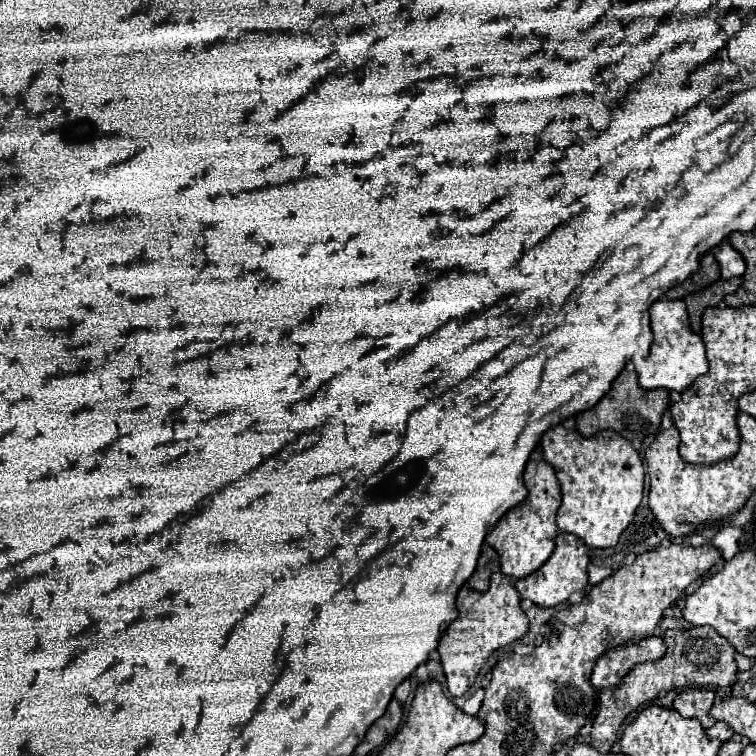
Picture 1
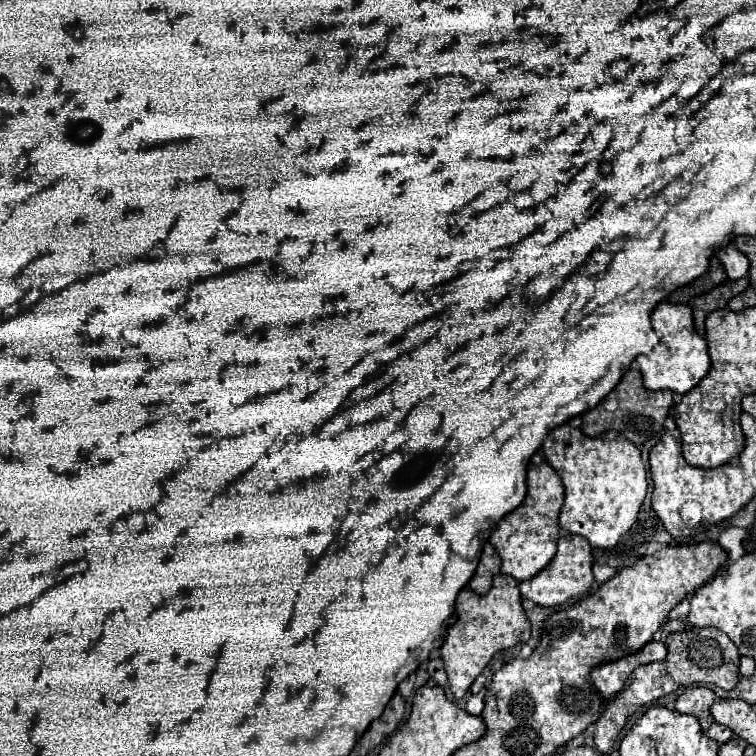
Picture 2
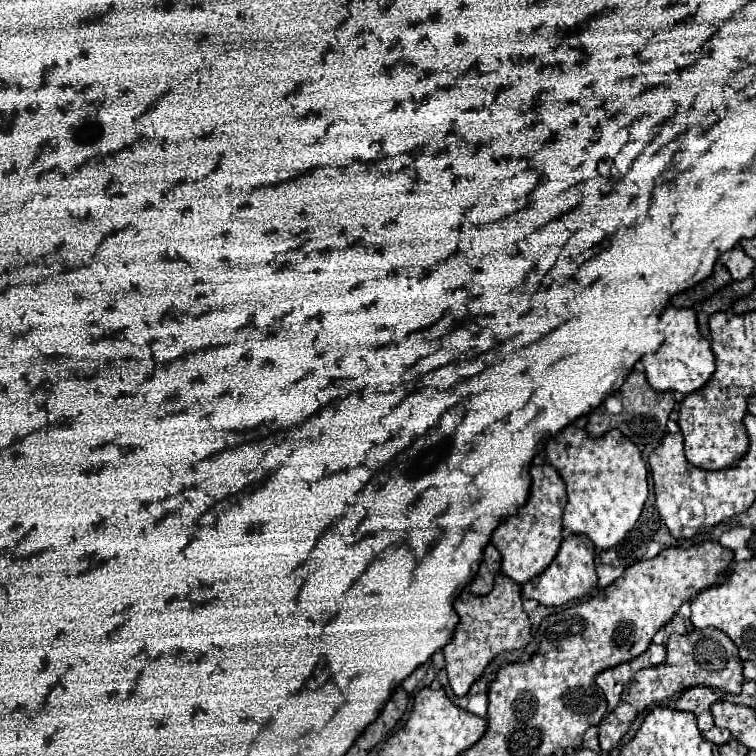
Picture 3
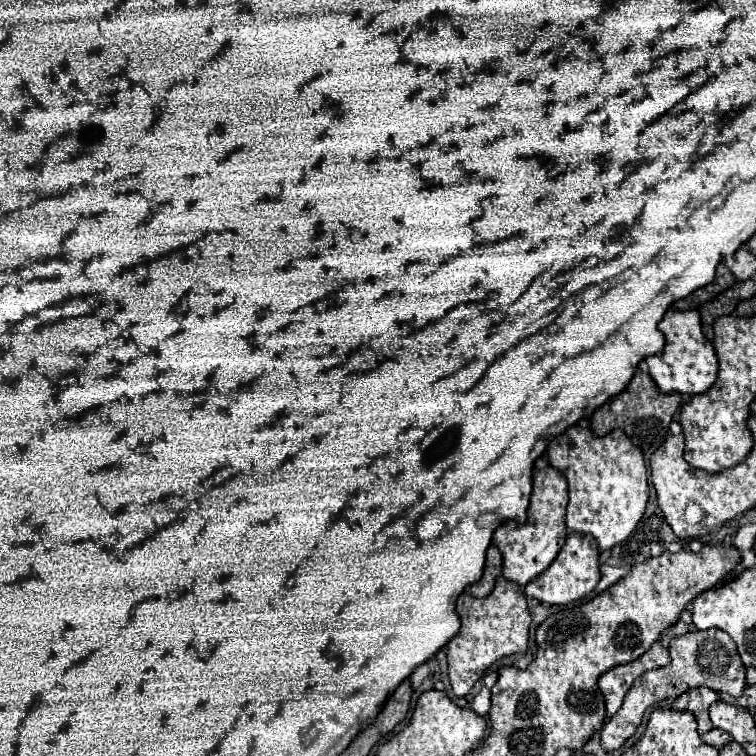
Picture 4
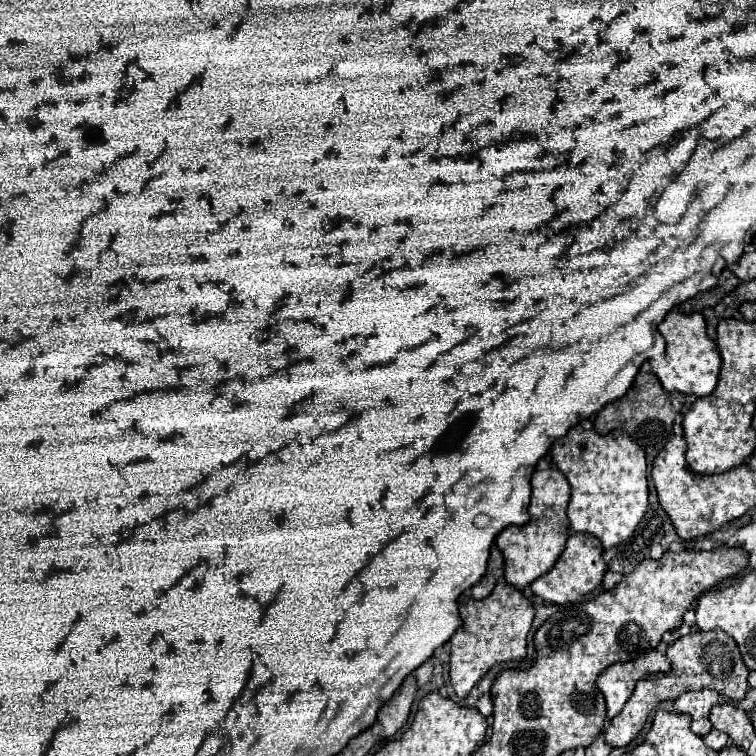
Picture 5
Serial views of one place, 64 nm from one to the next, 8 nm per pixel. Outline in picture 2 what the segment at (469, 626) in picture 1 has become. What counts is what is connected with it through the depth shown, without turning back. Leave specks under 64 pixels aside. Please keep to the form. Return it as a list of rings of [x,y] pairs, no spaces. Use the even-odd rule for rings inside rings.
[[[496,574],[490,592],[484,596],[472,592],[468,586],[462,588],[456,598],[456,612],[458,620],[448,628],[440,652],[454,698],[464,698],[476,676],[484,670],[484,666],[496,652],[530,638],[530,622],[522,608],[518,582],[506,574]]]

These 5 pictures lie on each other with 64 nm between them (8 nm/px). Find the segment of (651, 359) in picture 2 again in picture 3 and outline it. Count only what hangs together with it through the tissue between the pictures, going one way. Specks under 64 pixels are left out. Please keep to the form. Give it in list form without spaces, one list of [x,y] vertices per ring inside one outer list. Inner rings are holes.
[[[666,306],[664,312],[658,316],[658,332],[664,336],[662,346],[658,348],[658,352],[642,357],[648,384],[656,392],[674,390],[680,394],[690,394],[690,392],[702,388],[714,372],[714,354],[710,350],[710,342],[706,338],[702,338],[698,332],[696,312],[692,308]]]

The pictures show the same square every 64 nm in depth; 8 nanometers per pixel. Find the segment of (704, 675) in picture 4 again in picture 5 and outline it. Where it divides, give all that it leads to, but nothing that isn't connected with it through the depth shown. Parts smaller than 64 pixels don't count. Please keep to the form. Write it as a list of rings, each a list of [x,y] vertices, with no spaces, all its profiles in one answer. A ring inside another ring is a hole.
[[[722,630],[694,632],[682,636],[668,648],[666,656],[672,660],[672,670],[646,676],[644,680],[640,680],[640,684],[636,684],[630,700],[624,704],[618,716],[610,720],[610,726],[604,730],[604,742],[608,746],[618,748],[630,744],[636,738],[636,734],[642,730],[650,710],[664,700],[676,700],[682,692],[712,688],[732,700],[742,700],[748,690],[748,668],[742,662],[736,642]]]

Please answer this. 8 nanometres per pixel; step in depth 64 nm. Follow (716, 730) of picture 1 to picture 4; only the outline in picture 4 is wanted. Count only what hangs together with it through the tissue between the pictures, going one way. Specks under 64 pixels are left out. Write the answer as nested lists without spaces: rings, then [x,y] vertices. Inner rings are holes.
[[[712,728],[710,732],[706,732],[706,734],[702,734],[702,740],[706,742],[706,744],[710,744],[710,746],[714,746],[714,748],[722,748],[722,746],[726,746],[732,738],[730,738],[730,734],[728,732],[724,732],[724,730],[718,730],[718,728]]]

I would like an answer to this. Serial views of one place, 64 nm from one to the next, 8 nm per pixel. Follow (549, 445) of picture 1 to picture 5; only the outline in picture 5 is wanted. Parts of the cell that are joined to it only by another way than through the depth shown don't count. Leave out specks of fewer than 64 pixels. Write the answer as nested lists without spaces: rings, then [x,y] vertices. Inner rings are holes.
[[[574,426],[552,444],[550,456],[552,464],[568,478],[572,488],[568,504],[570,528],[596,536],[604,548],[628,540],[648,510],[644,450],[630,440],[628,432],[612,430],[602,436],[596,430]]]

